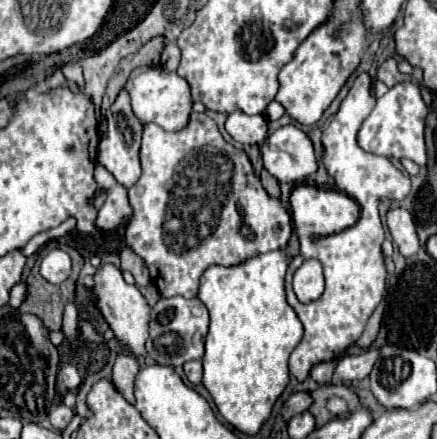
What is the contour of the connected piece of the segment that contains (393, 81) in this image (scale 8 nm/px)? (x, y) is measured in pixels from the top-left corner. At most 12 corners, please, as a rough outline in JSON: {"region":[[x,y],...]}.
{"region":[[389,57],[379,65],[377,79],[387,87],[411,79],[397,71],[397,59]]}

